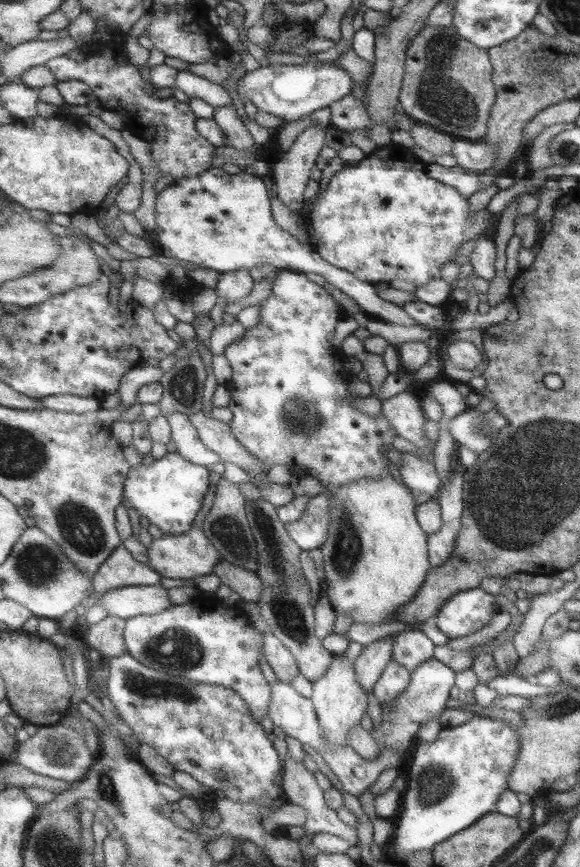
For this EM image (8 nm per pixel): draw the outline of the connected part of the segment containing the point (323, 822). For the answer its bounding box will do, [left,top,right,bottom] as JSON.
[280,755,357,846]

